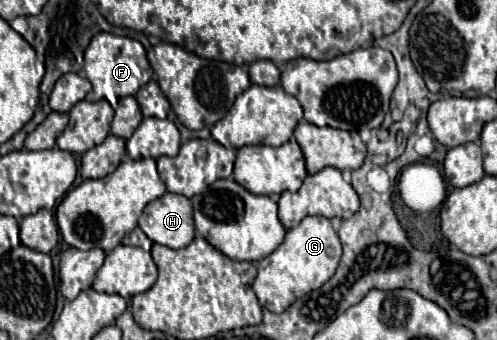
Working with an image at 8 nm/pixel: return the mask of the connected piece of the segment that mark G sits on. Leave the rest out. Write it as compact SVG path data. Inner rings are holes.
M307 216L299 222L299 226L287 232L285 240L275 252L257 262L257 278L253 282L253 292L263 308L281 314L297 298L303 298L311 290L321 288L321 284L325 284L325 280L329 280L337 270L339 260L341 242L331 228L331 222L323 216Z

